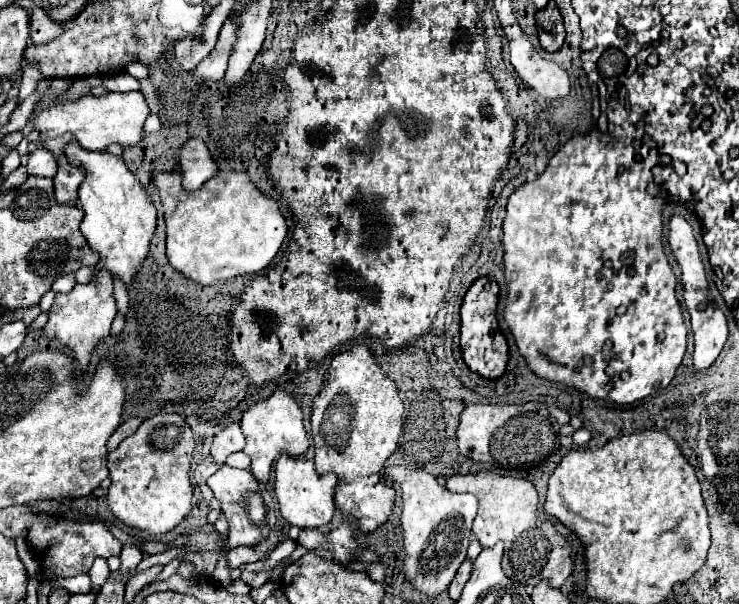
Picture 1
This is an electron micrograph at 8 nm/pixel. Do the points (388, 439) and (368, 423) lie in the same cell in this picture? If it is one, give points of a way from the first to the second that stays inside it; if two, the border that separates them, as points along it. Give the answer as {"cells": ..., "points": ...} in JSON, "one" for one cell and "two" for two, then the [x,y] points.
{"cells":"one","points":[[389,438]]}

